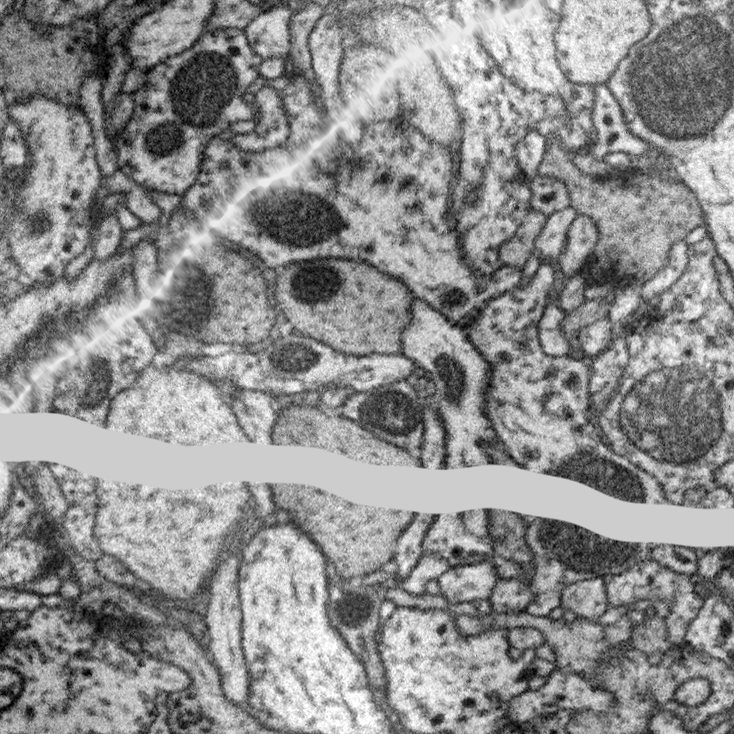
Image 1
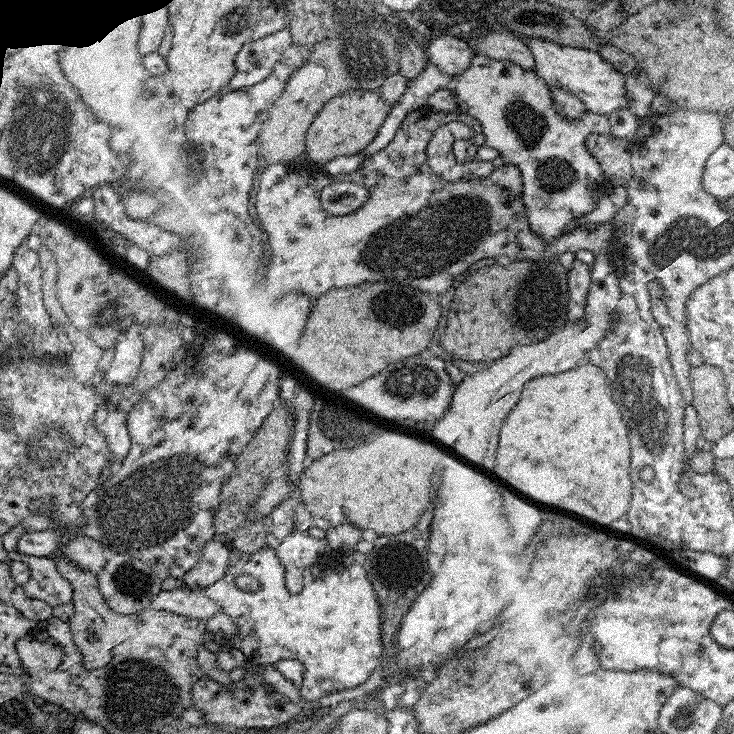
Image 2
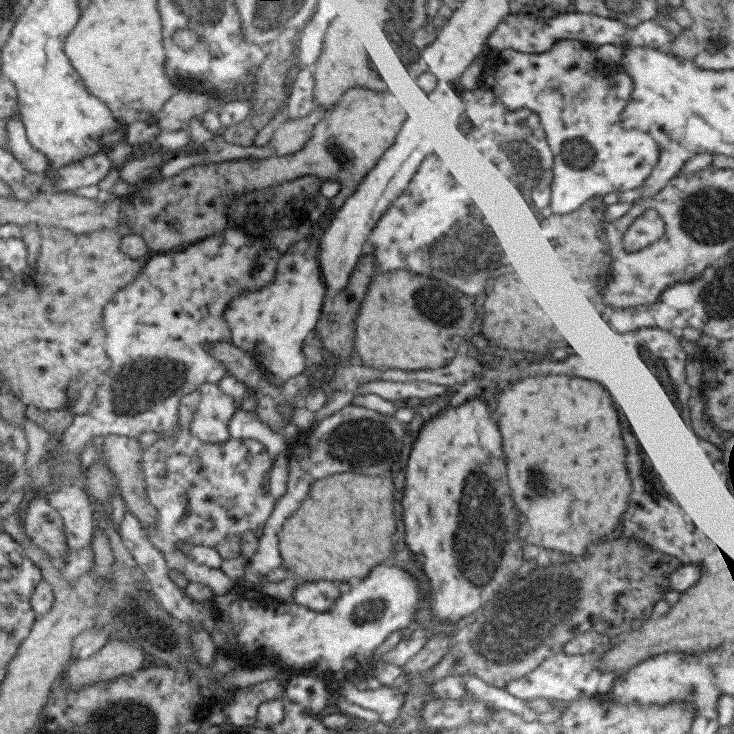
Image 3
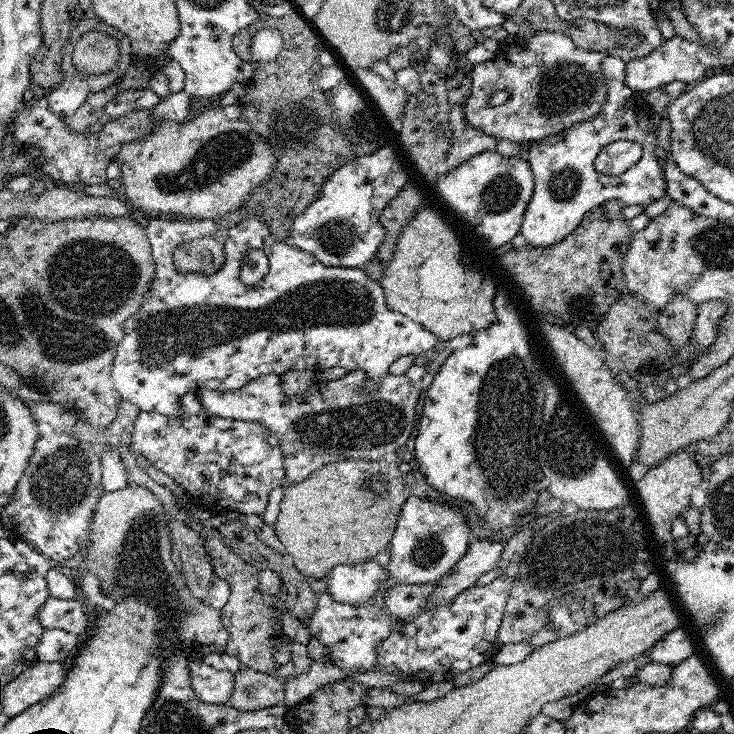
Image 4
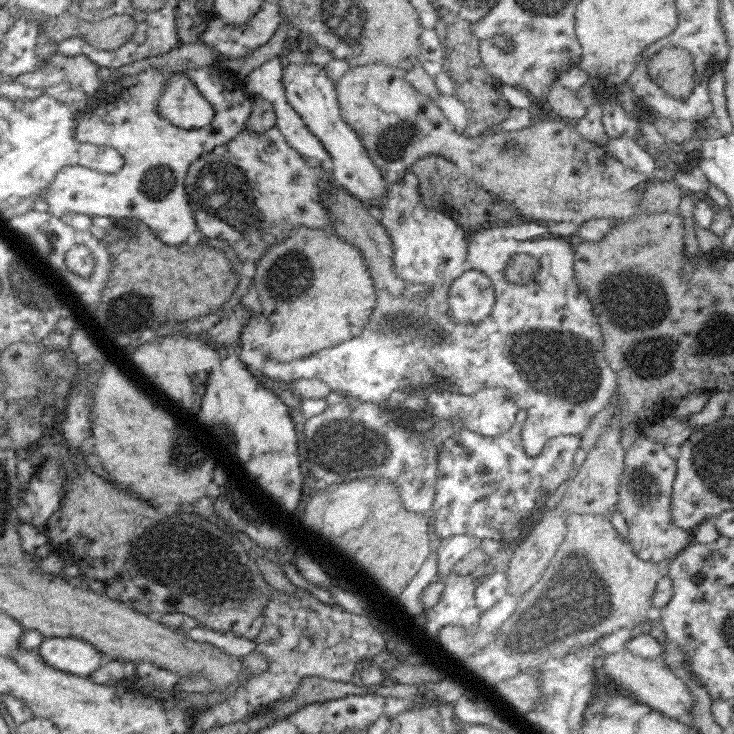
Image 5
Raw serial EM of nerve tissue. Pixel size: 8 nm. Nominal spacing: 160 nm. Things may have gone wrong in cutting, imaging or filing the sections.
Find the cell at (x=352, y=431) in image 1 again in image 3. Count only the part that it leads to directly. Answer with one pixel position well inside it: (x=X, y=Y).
(x=346, y=527)

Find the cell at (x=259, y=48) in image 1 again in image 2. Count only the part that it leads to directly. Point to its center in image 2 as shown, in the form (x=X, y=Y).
(x=450, y=53)

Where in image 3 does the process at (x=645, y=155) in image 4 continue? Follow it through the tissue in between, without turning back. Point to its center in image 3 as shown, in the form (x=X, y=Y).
(x=580, y=100)

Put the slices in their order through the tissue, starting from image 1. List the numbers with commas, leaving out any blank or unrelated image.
1, 2, 3, 5, 4

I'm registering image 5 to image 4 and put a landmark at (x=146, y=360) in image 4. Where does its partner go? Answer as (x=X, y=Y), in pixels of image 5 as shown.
(x=571, y=378)

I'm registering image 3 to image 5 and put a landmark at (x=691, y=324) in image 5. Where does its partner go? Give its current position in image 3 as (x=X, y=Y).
(x=19, y=335)

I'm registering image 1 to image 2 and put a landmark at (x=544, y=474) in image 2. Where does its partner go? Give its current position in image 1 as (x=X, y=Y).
(x=182, y=503)

